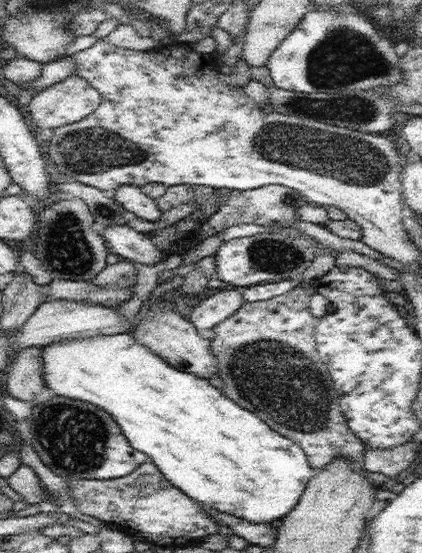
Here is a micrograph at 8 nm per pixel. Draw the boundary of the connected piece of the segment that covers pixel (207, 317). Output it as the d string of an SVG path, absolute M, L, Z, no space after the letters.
M241 290L221 291L202 301L190 314L192 325L197 331L213 329L245 303Z

